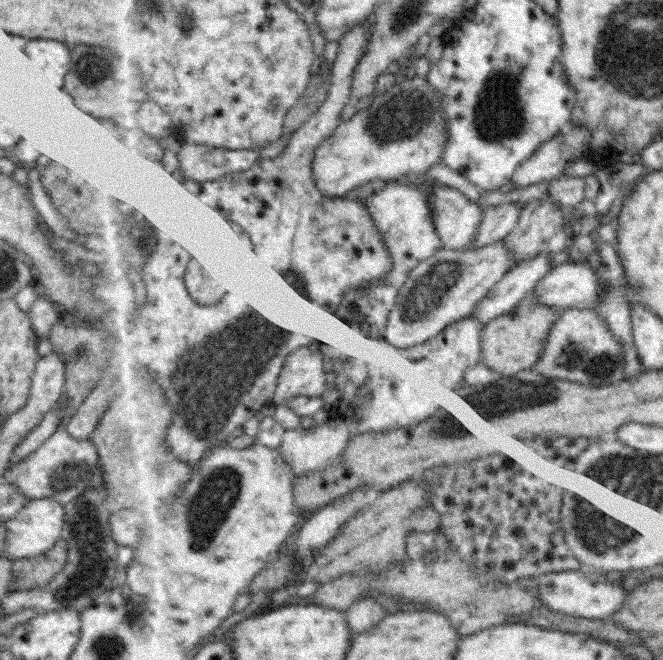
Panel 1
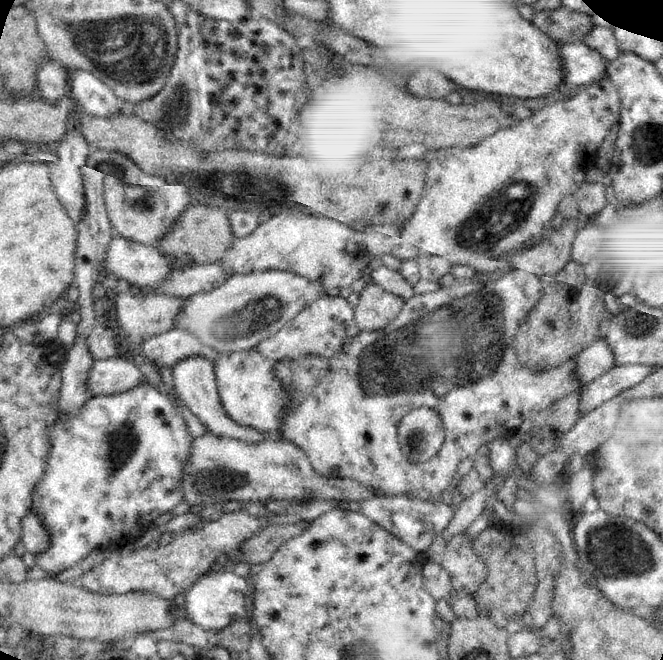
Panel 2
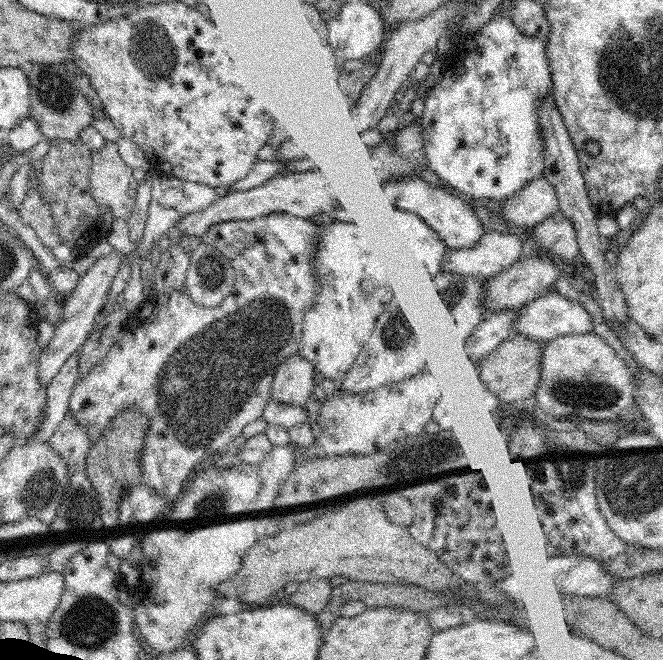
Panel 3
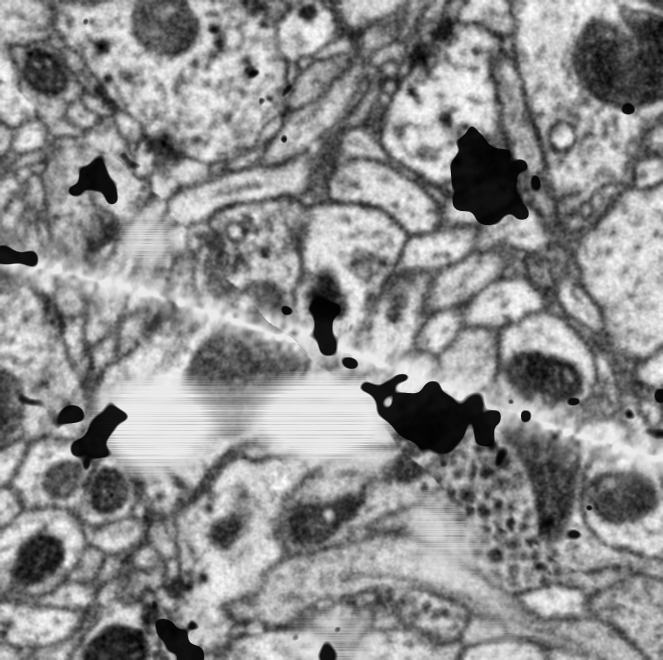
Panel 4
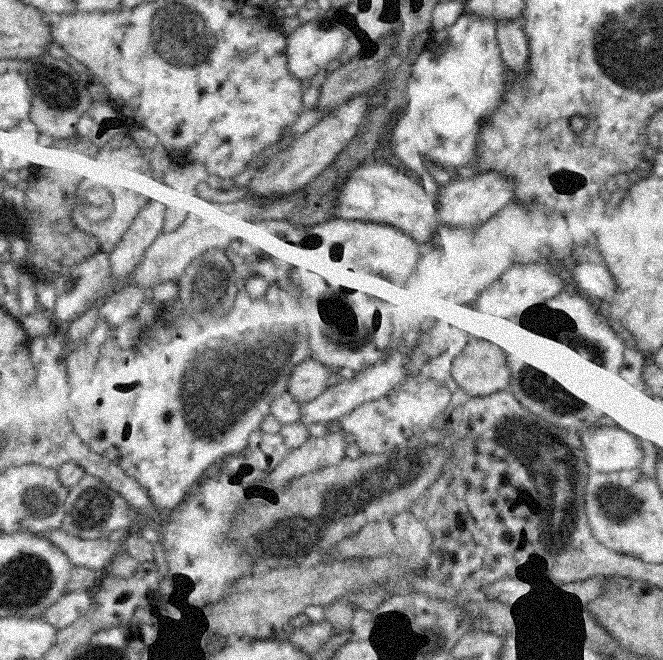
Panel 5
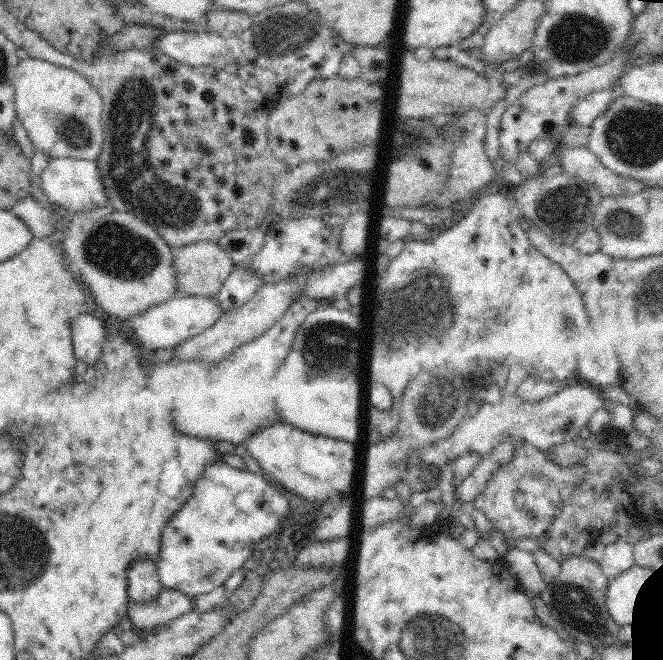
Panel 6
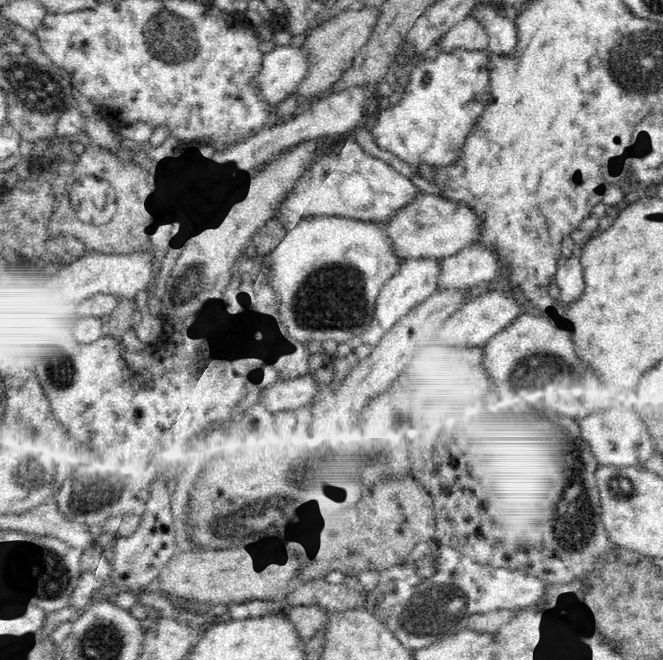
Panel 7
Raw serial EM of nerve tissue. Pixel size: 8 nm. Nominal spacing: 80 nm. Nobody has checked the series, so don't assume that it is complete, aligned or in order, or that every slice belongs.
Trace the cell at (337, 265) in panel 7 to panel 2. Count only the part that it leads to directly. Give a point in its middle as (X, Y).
(249, 393)

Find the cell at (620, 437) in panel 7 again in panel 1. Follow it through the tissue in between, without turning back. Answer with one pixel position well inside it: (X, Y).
(647, 439)

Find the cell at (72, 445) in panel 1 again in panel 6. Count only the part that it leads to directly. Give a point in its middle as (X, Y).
(631, 226)

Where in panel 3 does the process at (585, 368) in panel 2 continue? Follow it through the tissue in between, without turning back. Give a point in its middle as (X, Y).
(71, 440)

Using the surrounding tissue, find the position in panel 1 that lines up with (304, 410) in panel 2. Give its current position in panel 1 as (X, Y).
(339, 230)

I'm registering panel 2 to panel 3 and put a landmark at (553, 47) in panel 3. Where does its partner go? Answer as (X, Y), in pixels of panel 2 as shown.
(33, 502)

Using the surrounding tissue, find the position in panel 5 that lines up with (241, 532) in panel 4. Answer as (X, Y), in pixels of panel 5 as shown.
(228, 543)

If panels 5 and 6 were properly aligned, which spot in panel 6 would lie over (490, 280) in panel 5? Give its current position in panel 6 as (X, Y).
(187, 340)

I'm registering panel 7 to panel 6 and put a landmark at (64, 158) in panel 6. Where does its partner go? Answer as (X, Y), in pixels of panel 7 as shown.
(634, 462)

